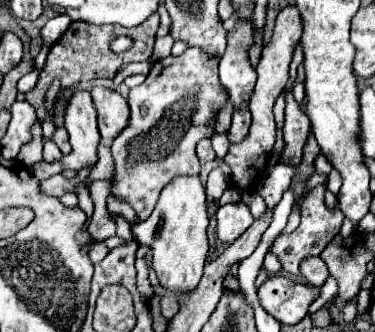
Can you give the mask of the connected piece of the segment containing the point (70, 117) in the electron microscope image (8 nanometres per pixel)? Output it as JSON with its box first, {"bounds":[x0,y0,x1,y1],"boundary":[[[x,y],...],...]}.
{"bounds":[30,92,99,181],"boundary":[[[77,92],[67,110],[65,110],[65,128],[69,132],[69,142],[71,142],[71,148],[73,152],[63,156],[59,162],[47,163],[41,161],[33,164],[30,169],[32,174],[40,181],[46,180],[53,175],[61,173],[65,169],[71,169],[78,171],[82,168],[91,168],[97,164],[97,146],[99,146],[99,128],[97,128],[97,110],[93,106],[93,98],[91,98],[91,92]]]}

